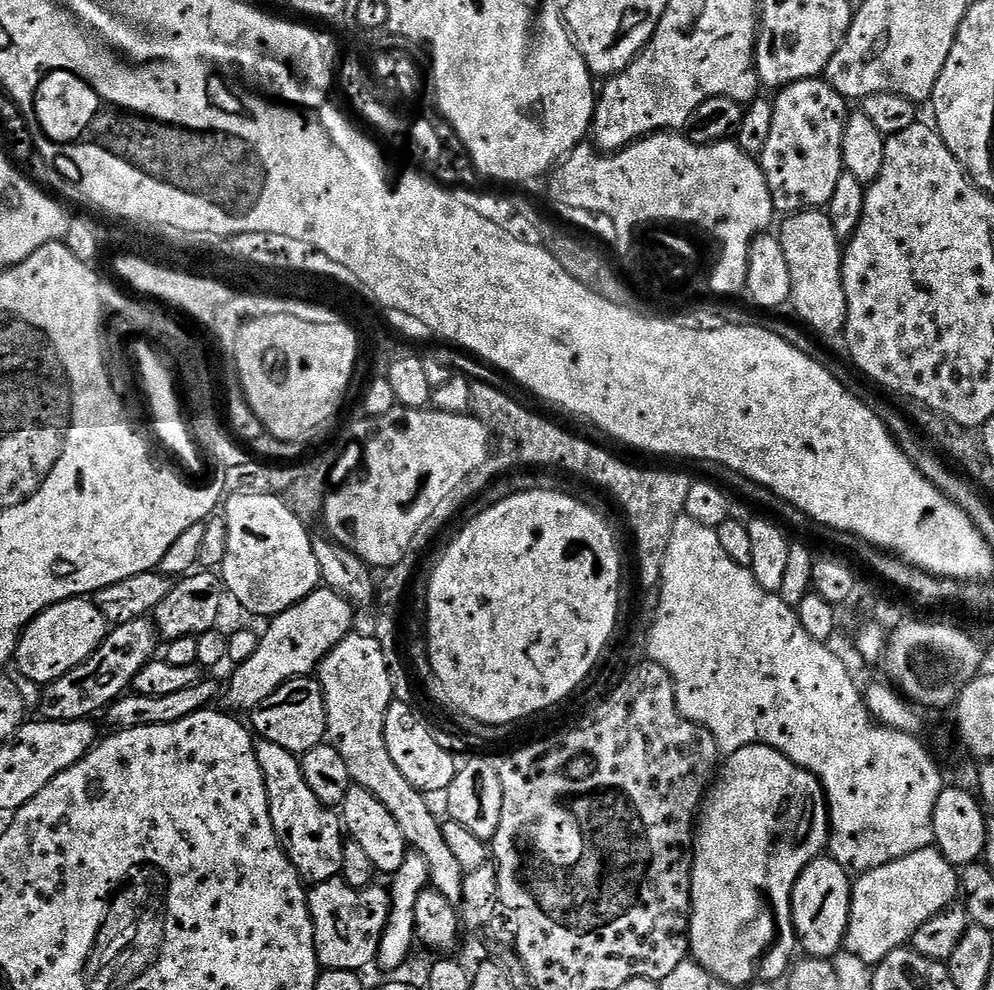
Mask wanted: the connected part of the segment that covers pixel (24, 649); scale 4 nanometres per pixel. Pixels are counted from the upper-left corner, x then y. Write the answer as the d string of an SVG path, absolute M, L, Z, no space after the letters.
M91 599L64 600L38 614L24 627L16 647L15 671L26 674L26 678L41 686L54 682L62 678L62 674L74 670L74 666L90 659L109 631L108 619Z

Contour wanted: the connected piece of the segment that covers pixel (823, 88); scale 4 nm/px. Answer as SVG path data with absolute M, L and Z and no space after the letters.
M823 78L788 84L775 96L770 138L758 163L770 186L776 211L791 214L823 209L834 198L838 178L844 171L842 138L850 115L849 105Z

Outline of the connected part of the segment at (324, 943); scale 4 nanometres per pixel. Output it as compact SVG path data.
M342 878L311 885L308 909L314 922L316 957L324 970L360 972L367 964L377 963L378 946L390 918L391 895L373 882L367 888L355 888Z

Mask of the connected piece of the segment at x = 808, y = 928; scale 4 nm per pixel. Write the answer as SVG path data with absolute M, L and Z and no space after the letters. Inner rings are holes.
M821 854L804 868L792 891L792 924L796 927L796 938L801 949L805 948L808 956L821 958L835 957L836 951L844 948L844 935L848 932L850 906L852 905L852 886L854 880L848 869L843 868L831 855Z

